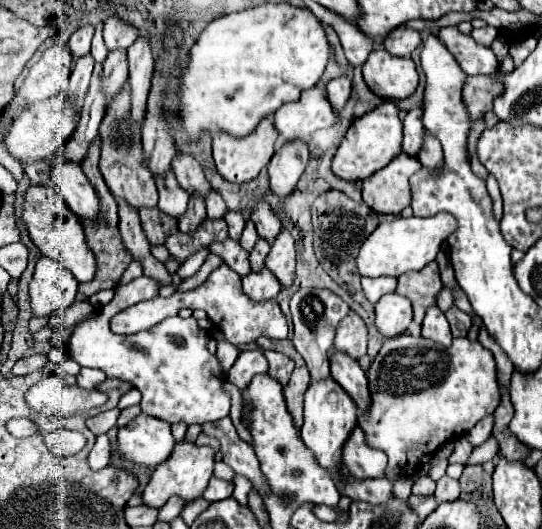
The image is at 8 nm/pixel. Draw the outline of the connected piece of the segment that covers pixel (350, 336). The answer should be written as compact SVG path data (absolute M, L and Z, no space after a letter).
M349 311L349 317L341 321L335 337L333 351L345 353L359 361L367 353L367 327L359 315Z

